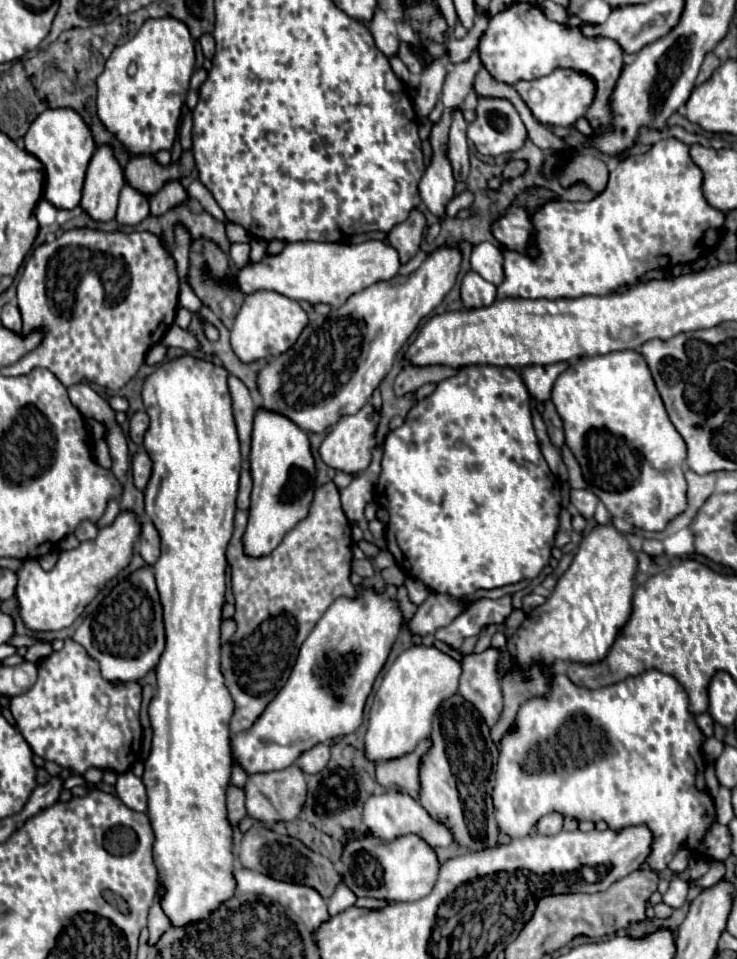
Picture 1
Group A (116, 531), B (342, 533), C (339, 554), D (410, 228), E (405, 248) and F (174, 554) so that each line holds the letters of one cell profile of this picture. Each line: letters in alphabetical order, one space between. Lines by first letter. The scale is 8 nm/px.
A
B C
D E
F

